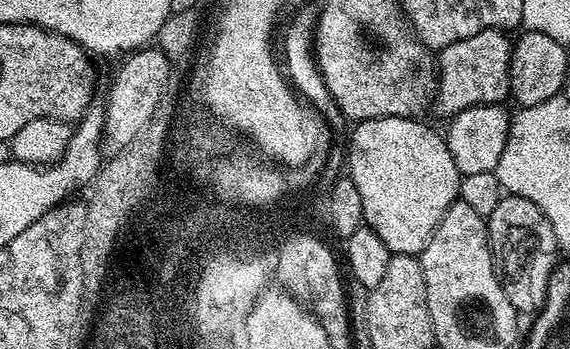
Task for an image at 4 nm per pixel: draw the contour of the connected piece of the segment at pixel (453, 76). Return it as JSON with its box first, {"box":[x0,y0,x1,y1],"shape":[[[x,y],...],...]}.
{"box":[434,30,513,116],"shape":[[[486,30],[438,51],[434,112],[454,116],[474,106],[506,103],[511,94],[512,45],[513,38],[508,31]]]}

